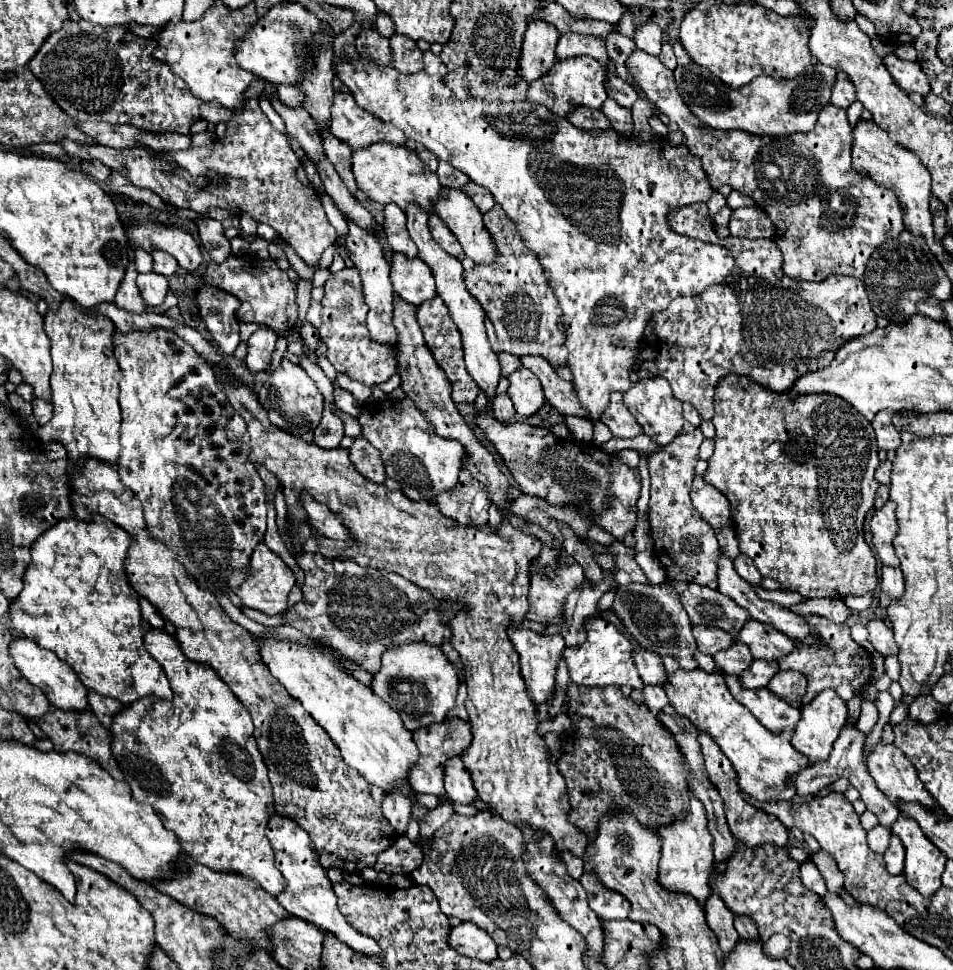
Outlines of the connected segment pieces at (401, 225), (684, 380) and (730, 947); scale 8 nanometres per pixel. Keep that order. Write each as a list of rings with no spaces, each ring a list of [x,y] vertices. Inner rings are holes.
[[[385,206],[383,210],[385,222],[383,228],[387,232],[387,240],[393,248],[393,252],[405,252],[409,258],[417,254],[417,246],[413,244],[407,226],[405,226],[405,212],[399,206]]]
[[[693,204],[669,212],[669,218],[673,230],[679,234],[725,246],[733,254],[735,266],[723,284],[709,286],[699,296],[677,296],[667,304],[667,310],[653,318],[651,324],[659,336],[659,356],[655,362],[643,362],[639,370],[639,378],[661,376],[669,380],[673,396],[679,402],[691,402],[701,420],[713,418],[713,392],[727,374],[747,376],[773,392],[787,392],[797,376],[815,372],[815,368],[829,364],[845,340],[857,334],[867,334],[877,326],[877,316],[871,310],[863,280],[833,276],[823,282],[797,284],[781,272],[781,252],[777,252],[777,244],[773,240],[747,240],[735,236],[719,238],[709,222],[707,212],[709,210],[705,204]]]
[[[717,894],[709,896],[709,904],[705,904],[705,914],[707,914],[709,928],[719,938],[719,946],[721,946],[723,954],[731,954],[735,950],[735,946],[739,944],[739,936],[733,926],[735,916],[729,912],[725,902]]]

